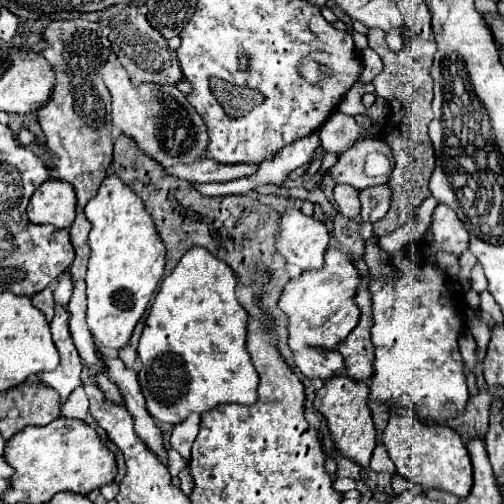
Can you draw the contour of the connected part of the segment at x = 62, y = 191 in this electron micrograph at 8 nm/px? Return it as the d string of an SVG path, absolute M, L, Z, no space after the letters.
M50 178L40 184L26 208L28 220L32 224L52 224L54 228L70 228L70 220L74 220L76 196L70 184Z

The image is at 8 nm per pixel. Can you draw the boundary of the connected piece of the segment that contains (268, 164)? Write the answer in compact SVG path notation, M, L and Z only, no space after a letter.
M314 132L314 136L296 140L294 144L288 144L286 148L282 148L276 154L272 154L270 158L266 158L262 164L258 164L256 172L250 176L244 176L244 178L238 178L232 182L222 182L222 184L196 184L194 182L194 186L202 194L208 194L208 196L250 194L258 186L264 186L264 184L280 186L282 182L286 182L290 172L304 166L312 158L312 152L318 144L320 144L320 138L318 138L318 132Z

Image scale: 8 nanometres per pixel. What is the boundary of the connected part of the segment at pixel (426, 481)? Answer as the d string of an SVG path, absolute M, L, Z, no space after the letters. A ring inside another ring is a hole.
M392 414L388 420L388 426L384 430L382 442L386 444L386 450L390 454L390 460L396 466L396 472L410 480L412 484L418 484L422 488L436 488L450 494L456 494L460 498L466 498L472 490L472 462L466 444L446 424L434 424L428 426L422 420L414 416L398 416Z

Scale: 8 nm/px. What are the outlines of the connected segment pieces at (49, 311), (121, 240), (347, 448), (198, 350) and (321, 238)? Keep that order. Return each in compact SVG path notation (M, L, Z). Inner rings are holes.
M44 288L42 292L32 296L32 304L46 316L46 320L50 322L54 318L54 298L52 298L52 290Z
M106 176L98 194L86 204L86 218L92 224L90 248L92 256L86 272L86 324L102 348L122 348L164 274L164 244L154 228L154 220L146 212L142 200L118 176Z
M334 376L334 380L328 380L322 390L316 392L320 398L318 412L326 418L332 442L338 454L344 458L360 464L362 468L368 468L372 450L376 446L376 430L372 422L372 414L368 408L368 384L366 382L354 382L348 376Z
M202 246L188 248L172 274L164 278L150 308L138 346L138 356L142 362L138 376L146 398L146 408L158 422L178 424L190 412L202 414L216 404L252 404L256 400L258 372L254 370L254 364L246 350L248 312L236 300L234 286L236 278L232 268L228 268L226 262L212 256Z
M286 210L282 214L276 248L288 264L296 264L302 270L322 268L328 240L328 228L322 222L304 216L300 210Z

